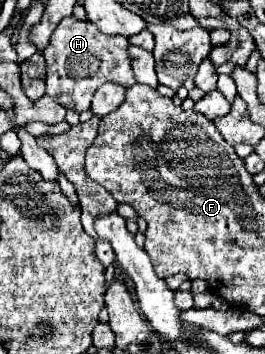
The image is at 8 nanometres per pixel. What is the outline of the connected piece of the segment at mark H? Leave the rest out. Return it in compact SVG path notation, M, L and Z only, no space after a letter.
M65 17L55 33L43 57L47 61L47 95L63 107L71 107L75 111L85 111L91 105L93 93L103 81L113 81L125 87L135 83L131 71L131 59L127 55L127 39L125 37L107 37L99 33L91 21L79 21L75 17Z

